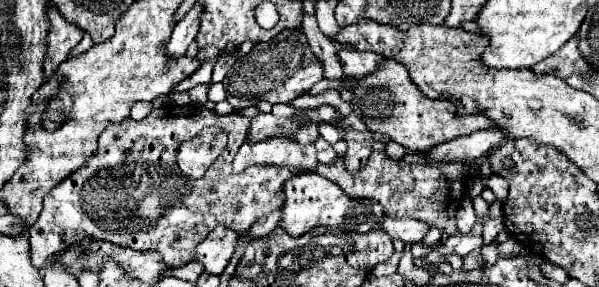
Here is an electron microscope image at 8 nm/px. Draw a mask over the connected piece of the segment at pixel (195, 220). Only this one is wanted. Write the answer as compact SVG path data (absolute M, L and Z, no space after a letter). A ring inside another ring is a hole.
M162 106L158 110L152 110L140 122L126 118L122 122L110 124L100 134L96 156L92 156L92 160L88 160L88 164L84 164L80 172L68 176L64 184L52 188L52 192L48 192L48 196L44 198L44 210L40 214L40 220L36 220L36 224L32 224L28 232L32 266L42 270L46 266L48 256L64 252L64 248L70 248L76 240L82 240L86 236L122 244L132 250L160 252L166 264L178 268L194 260L196 244L200 244L200 240L204 240L204 236L208 236L212 228L226 226L242 234L256 220L268 216L270 212L278 210L280 204L284 204L284 180L296 176L292 168L252 166L240 174L232 172L232 160L240 144L245 142L249 129L248 117L238 113L216 116L214 110L208 110L204 106ZM214 122L220 122L220 126L226 126L228 130L226 150L200 180L192 180L180 174L180 168L176 168L176 152L178 146L188 138L188 126L208 126Z

